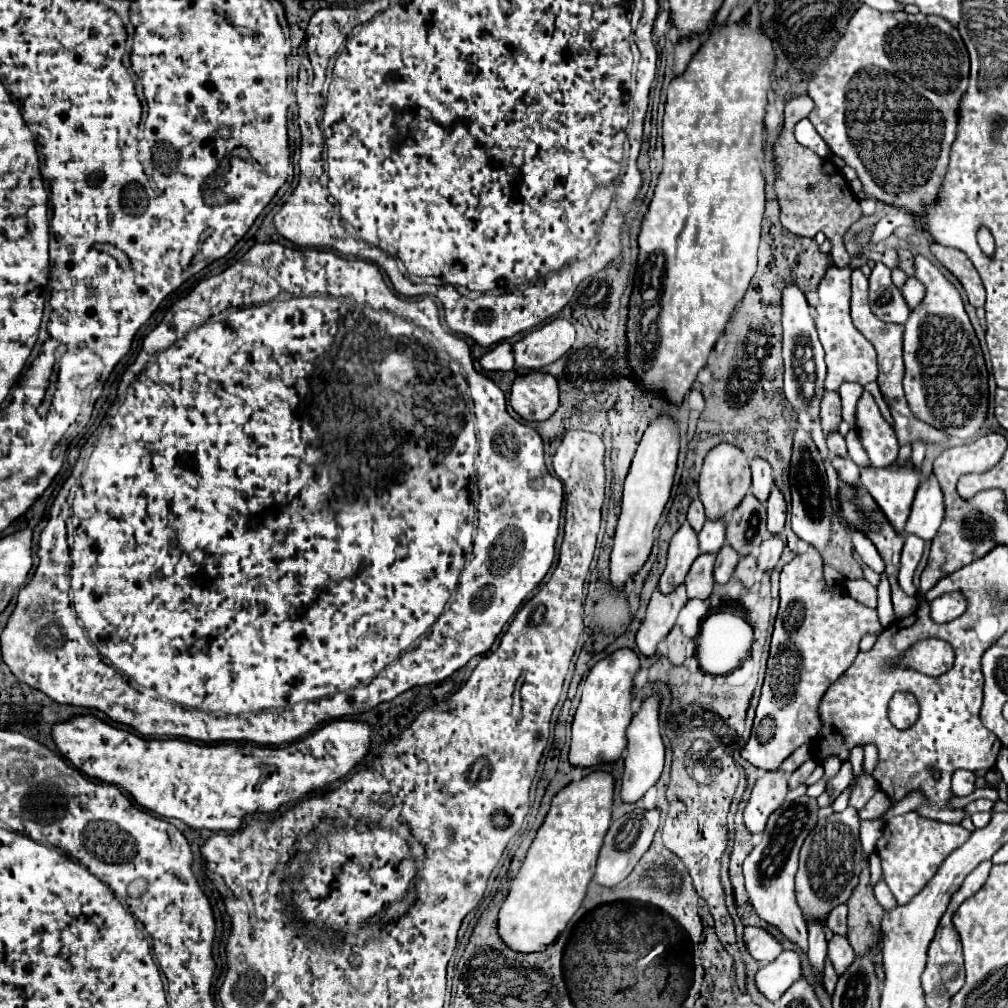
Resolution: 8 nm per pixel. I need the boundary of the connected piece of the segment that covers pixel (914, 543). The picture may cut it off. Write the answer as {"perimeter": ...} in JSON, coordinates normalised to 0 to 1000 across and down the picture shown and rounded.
{"perimeter":[[[900,532],[898,542],[894,548],[894,565],[892,565],[892,579],[898,589],[908,591],[910,583],[906,581],[906,569],[916,552],[916,536],[910,532]]]}

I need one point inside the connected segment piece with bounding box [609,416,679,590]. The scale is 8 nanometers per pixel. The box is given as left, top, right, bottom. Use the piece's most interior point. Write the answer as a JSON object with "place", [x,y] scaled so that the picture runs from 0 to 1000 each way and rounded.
{"place":[643,482]}

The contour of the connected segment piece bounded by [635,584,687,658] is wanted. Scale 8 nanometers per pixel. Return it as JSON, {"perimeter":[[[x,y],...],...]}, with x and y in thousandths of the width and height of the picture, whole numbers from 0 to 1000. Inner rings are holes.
{"perimeter":[[[678,579],[672,581],[672,585],[668,585],[666,589],[656,589],[654,585],[648,587],[646,597],[642,601],[642,609],[640,615],[632,627],[632,643],[638,651],[646,653],[652,647],[652,639],[666,627],[666,623],[670,621],[672,609],[678,603],[678,599],[682,597],[680,591],[680,583]]]}

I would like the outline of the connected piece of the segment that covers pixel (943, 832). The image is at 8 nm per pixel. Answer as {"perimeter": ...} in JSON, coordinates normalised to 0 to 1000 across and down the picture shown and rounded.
{"perimeter":[[[910,806],[882,812],[876,819],[876,829],[868,837],[868,843],[874,851],[876,873],[890,891],[890,897],[900,897],[910,885],[914,885],[914,881],[917,881],[930,865],[932,857],[961,829],[963,827],[951,817],[928,815],[912,810]]]}

